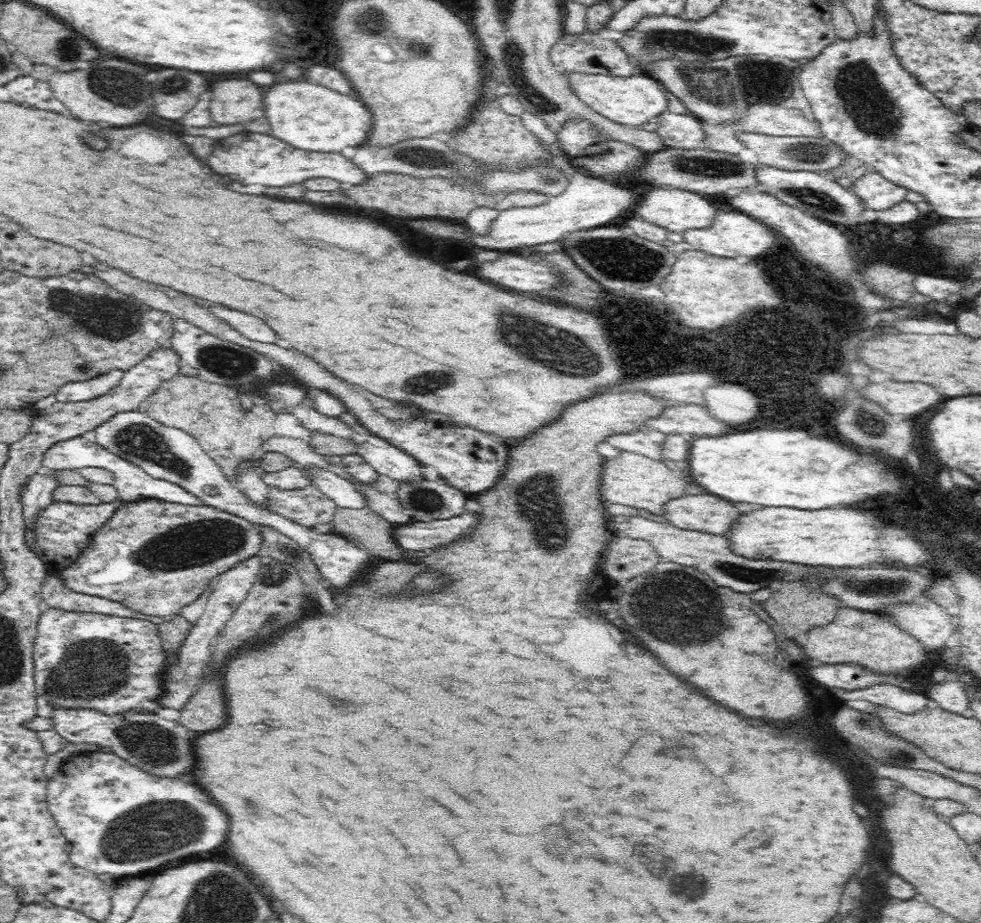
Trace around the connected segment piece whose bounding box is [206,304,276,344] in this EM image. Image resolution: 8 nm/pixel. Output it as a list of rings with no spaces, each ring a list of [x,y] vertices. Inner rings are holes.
[[[210,304],[206,306],[206,310],[224,326],[250,340],[276,344],[276,336],[266,328],[266,324],[262,324],[262,320],[250,314],[244,314],[244,312],[238,312],[220,304]]]

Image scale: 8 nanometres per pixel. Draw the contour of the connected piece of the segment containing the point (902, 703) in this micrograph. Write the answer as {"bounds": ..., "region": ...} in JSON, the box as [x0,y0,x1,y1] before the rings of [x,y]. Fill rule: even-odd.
{"bounds":[830,684,931,713],"region":[[[870,684],[866,688],[832,688],[830,692],[838,698],[840,703],[844,700],[866,700],[882,705],[898,712],[911,713],[924,709],[931,702],[922,692],[899,687],[898,685]]]}

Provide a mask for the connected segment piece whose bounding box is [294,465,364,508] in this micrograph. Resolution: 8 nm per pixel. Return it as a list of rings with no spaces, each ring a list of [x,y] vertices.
[[[296,465],[297,470],[303,472],[307,482],[314,486],[326,498],[330,498],[338,507],[360,508],[364,506],[360,495],[349,482],[332,473],[322,470],[314,465]]]

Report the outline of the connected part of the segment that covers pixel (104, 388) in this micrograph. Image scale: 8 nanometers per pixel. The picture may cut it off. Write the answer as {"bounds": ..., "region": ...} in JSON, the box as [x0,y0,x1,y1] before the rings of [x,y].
{"bounds":[55,369,124,402],"region":[[[118,369],[107,370],[104,374],[88,380],[73,382],[61,386],[55,397],[62,402],[88,402],[108,394],[120,384],[124,371]]]}

